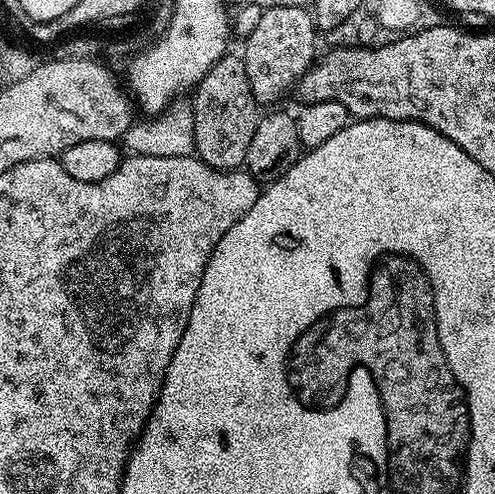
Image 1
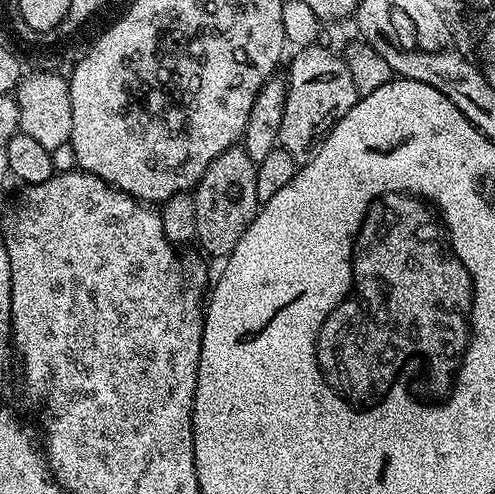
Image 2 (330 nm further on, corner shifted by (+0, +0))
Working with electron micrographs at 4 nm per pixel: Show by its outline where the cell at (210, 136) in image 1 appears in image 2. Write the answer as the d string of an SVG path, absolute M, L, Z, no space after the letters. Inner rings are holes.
M243 146L228 148L202 174L194 189L196 201L194 210L198 213L196 240L212 256L226 258L234 250L238 238L246 234L250 222L261 207L258 202L258 182L256 181L257 161L246 154Z

